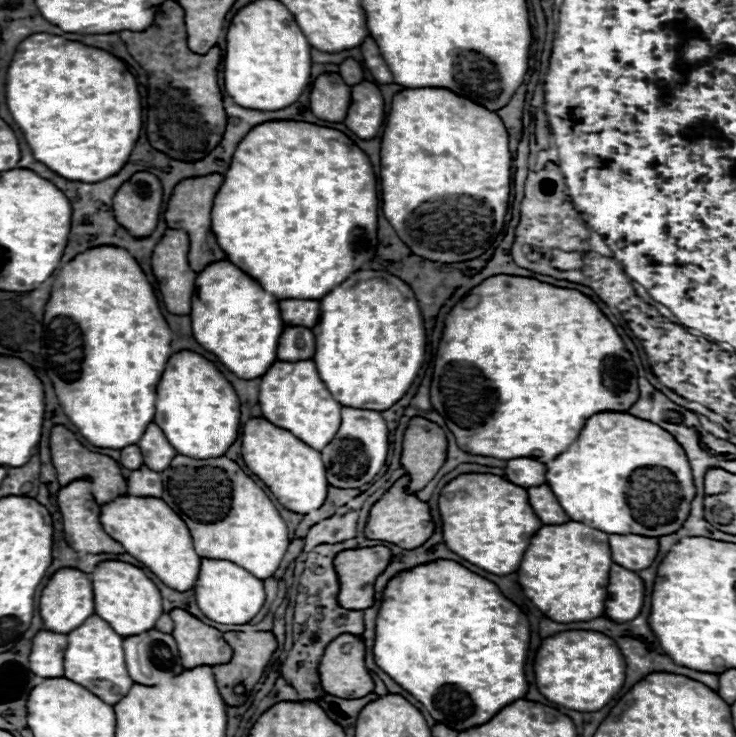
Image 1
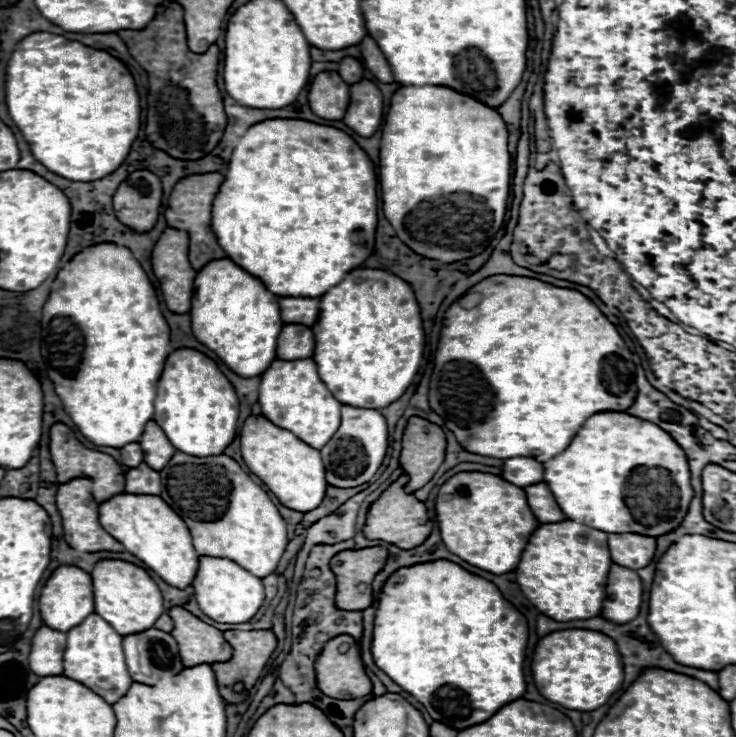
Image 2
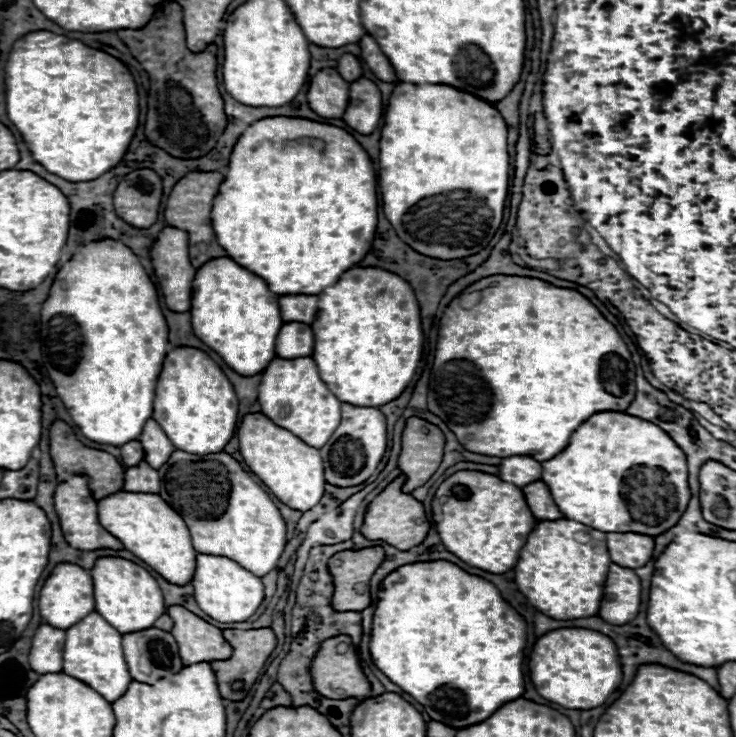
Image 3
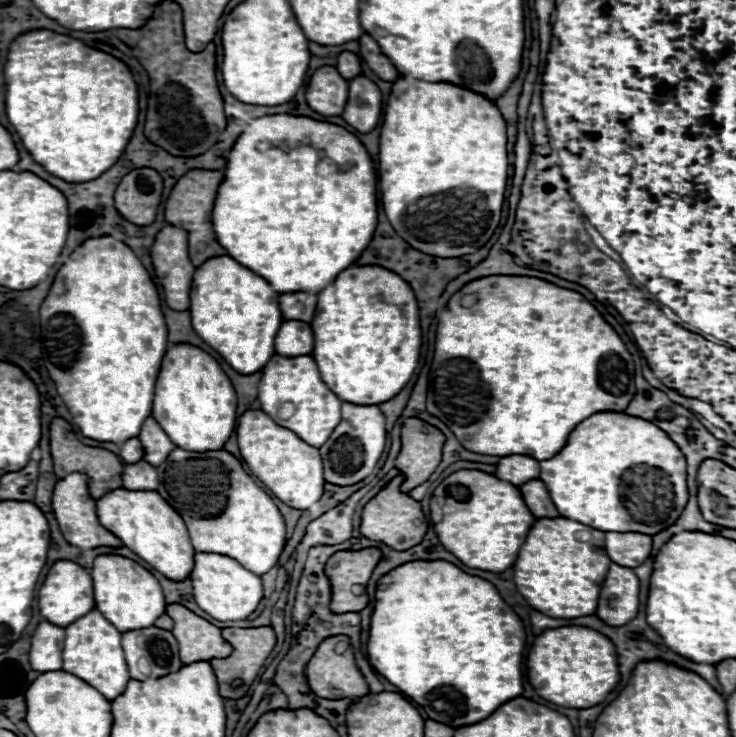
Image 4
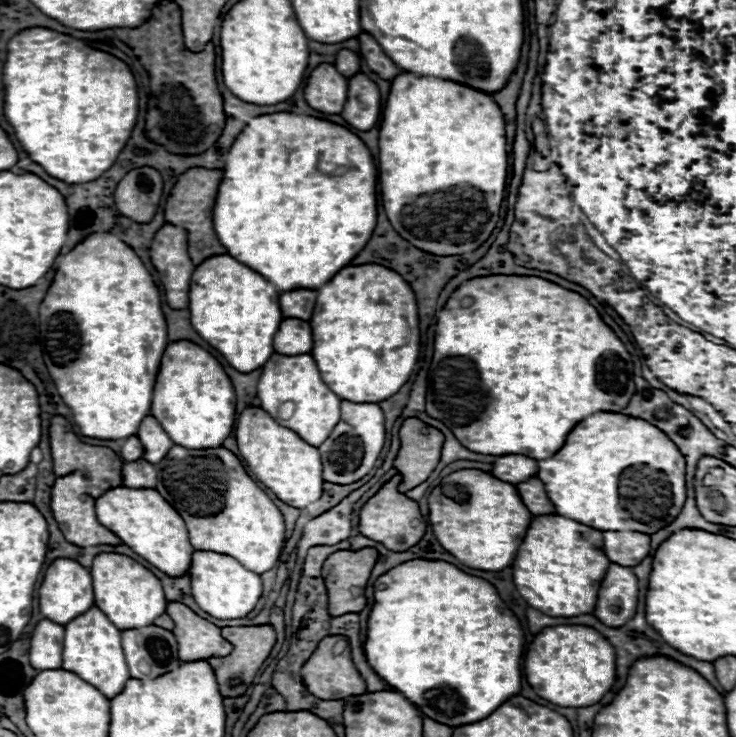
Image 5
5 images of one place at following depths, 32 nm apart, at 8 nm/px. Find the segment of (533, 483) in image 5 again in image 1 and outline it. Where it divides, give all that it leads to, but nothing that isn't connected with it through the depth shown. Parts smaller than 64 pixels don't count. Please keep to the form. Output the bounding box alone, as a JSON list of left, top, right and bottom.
[528,486,570,524]

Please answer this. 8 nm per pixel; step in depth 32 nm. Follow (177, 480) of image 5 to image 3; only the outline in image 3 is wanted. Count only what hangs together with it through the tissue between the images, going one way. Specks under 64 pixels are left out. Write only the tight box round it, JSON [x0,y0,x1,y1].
[158,450,288,578]

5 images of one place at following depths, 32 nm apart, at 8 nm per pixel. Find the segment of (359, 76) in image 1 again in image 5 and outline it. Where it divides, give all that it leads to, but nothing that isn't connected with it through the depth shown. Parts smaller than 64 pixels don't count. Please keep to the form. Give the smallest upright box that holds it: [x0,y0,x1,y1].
[336,50,360,78]

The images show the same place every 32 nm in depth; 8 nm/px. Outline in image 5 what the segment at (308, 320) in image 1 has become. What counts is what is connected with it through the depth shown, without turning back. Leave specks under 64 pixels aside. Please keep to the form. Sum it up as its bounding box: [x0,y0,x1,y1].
[280,290,316,320]

